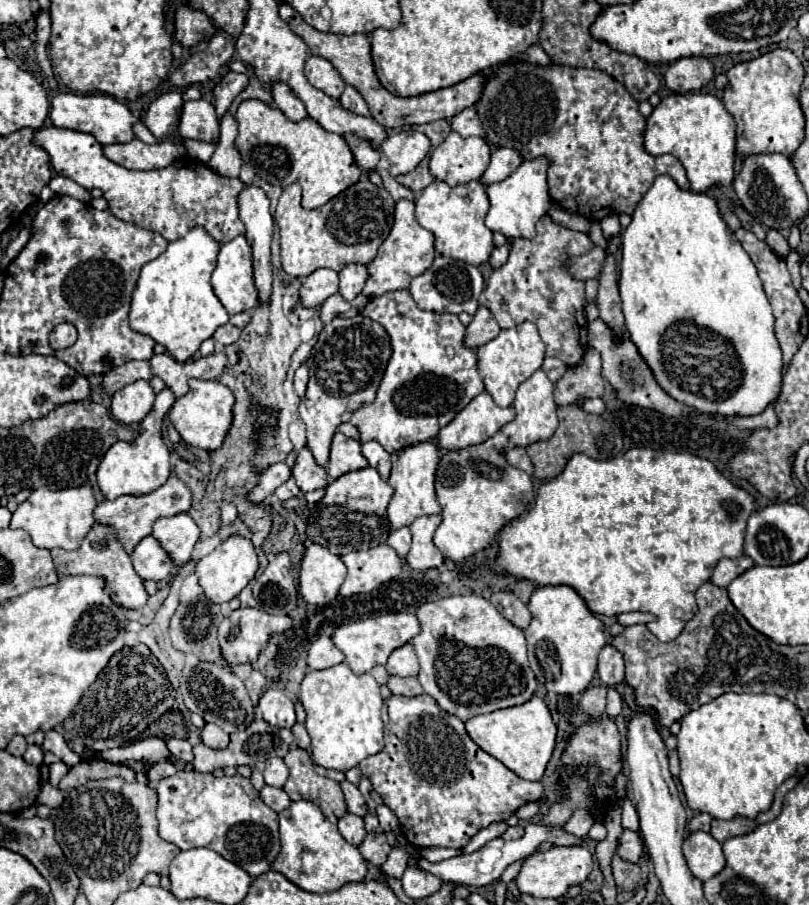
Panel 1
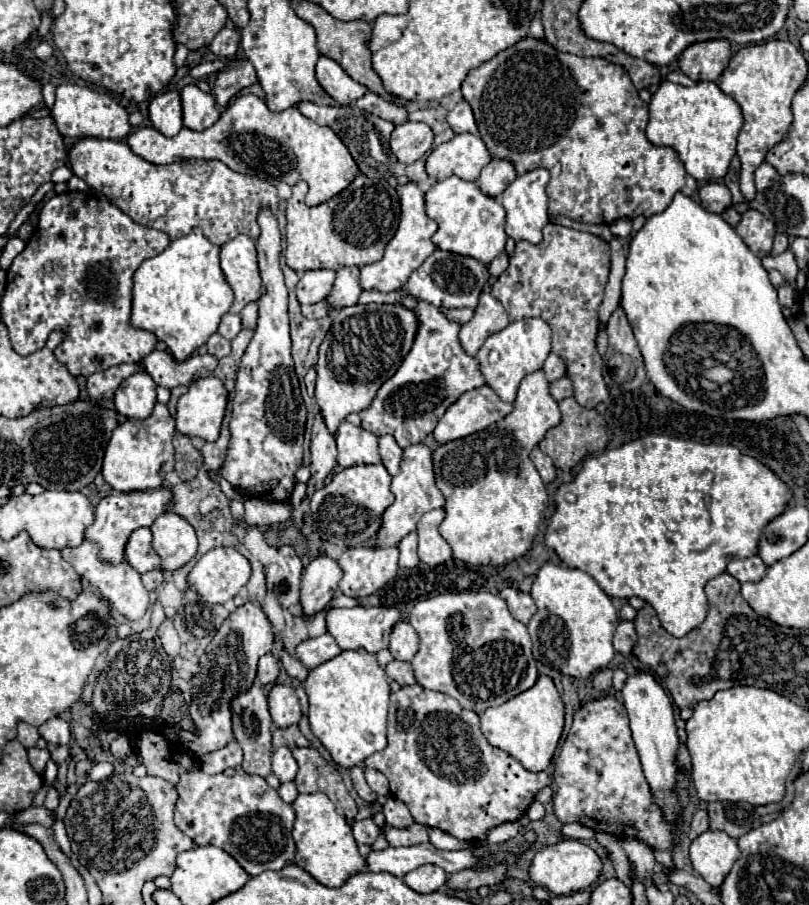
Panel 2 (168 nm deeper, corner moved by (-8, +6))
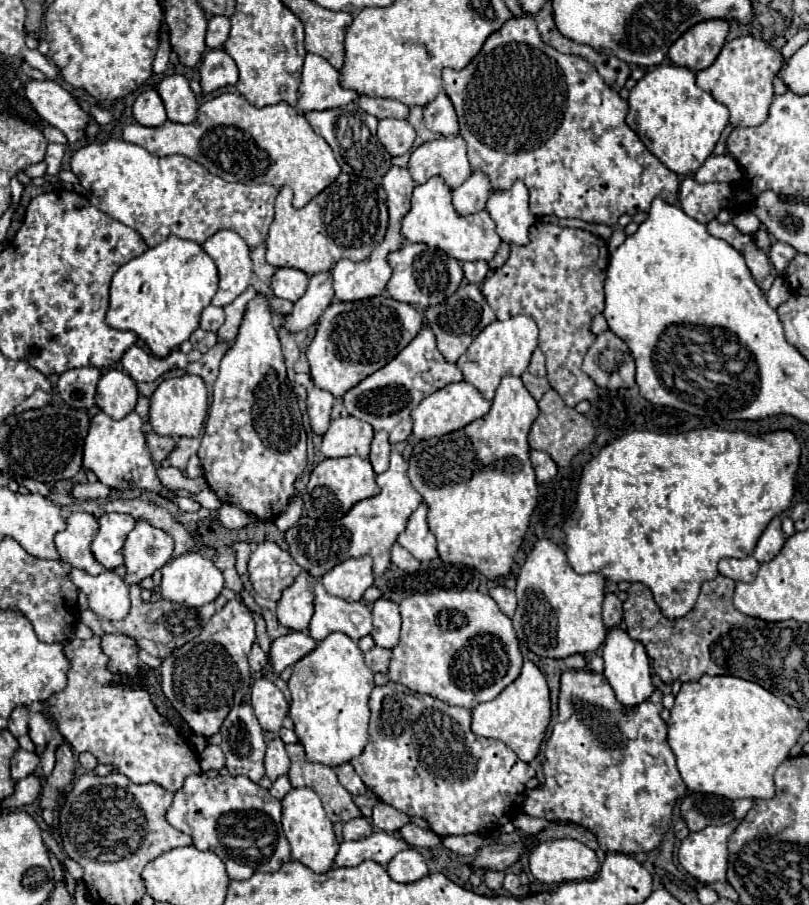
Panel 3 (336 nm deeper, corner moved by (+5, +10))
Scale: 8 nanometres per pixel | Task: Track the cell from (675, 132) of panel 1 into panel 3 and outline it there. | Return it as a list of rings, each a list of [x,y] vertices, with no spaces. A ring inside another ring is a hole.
[[[659,66],[647,72],[629,92],[627,126],[643,140],[653,156],[657,156],[675,174],[695,174],[697,168],[713,152],[721,132],[729,122],[729,110],[709,92],[695,84],[695,74],[685,66]]]

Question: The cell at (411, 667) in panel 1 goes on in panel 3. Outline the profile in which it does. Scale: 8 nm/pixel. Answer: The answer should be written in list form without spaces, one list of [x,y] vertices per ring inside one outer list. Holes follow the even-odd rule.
[[[379,598],[373,602],[373,640],[381,648],[393,648],[399,642],[401,630],[401,614],[399,606],[391,600]]]

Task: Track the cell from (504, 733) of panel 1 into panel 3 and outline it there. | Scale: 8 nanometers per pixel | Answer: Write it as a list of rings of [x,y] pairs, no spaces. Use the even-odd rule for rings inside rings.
[[[527,660],[523,664],[523,672],[511,686],[507,686],[495,700],[473,708],[471,730],[477,736],[497,738],[505,742],[515,750],[515,754],[521,760],[531,762],[539,752],[545,730],[549,726],[549,718],[551,718],[551,708],[549,708],[549,688],[547,688],[545,676],[533,662]]]

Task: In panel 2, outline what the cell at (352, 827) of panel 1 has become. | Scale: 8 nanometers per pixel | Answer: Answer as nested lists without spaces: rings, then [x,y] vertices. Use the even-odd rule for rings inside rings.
[[[366,818],[366,820],[360,820],[360,822],[354,822],[352,824],[352,830],[354,830],[354,838],[358,844],[366,844],[366,846],[372,846],[380,834],[380,828],[376,826],[376,822],[372,818]]]

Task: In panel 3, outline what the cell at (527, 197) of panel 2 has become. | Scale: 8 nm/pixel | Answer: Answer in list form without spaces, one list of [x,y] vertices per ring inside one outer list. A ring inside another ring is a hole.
[[[521,180],[505,192],[493,192],[485,210],[493,218],[503,242],[517,246],[525,246],[529,242],[529,226],[535,222],[535,216],[529,212],[529,194]]]

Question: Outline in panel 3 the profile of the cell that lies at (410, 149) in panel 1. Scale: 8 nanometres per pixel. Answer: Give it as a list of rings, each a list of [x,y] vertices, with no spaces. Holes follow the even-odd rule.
[[[387,118],[387,120],[379,120],[377,138],[391,156],[401,156],[411,150],[415,142],[415,130],[407,120]]]

